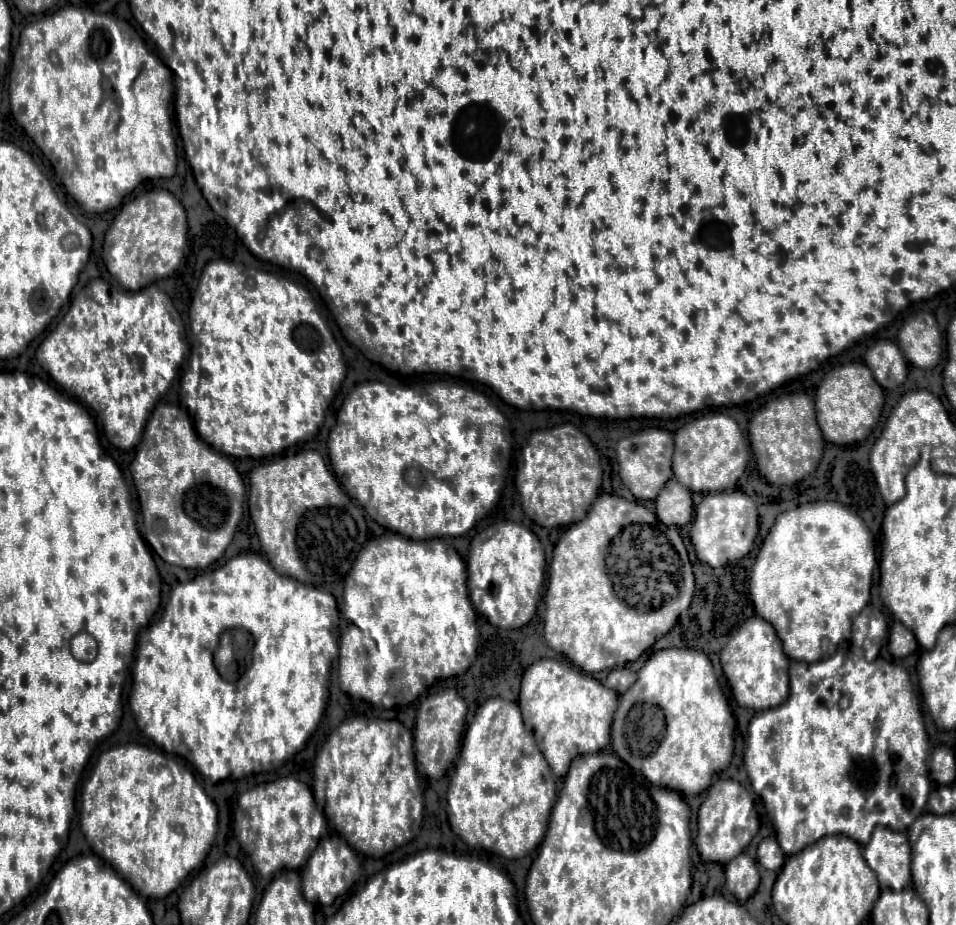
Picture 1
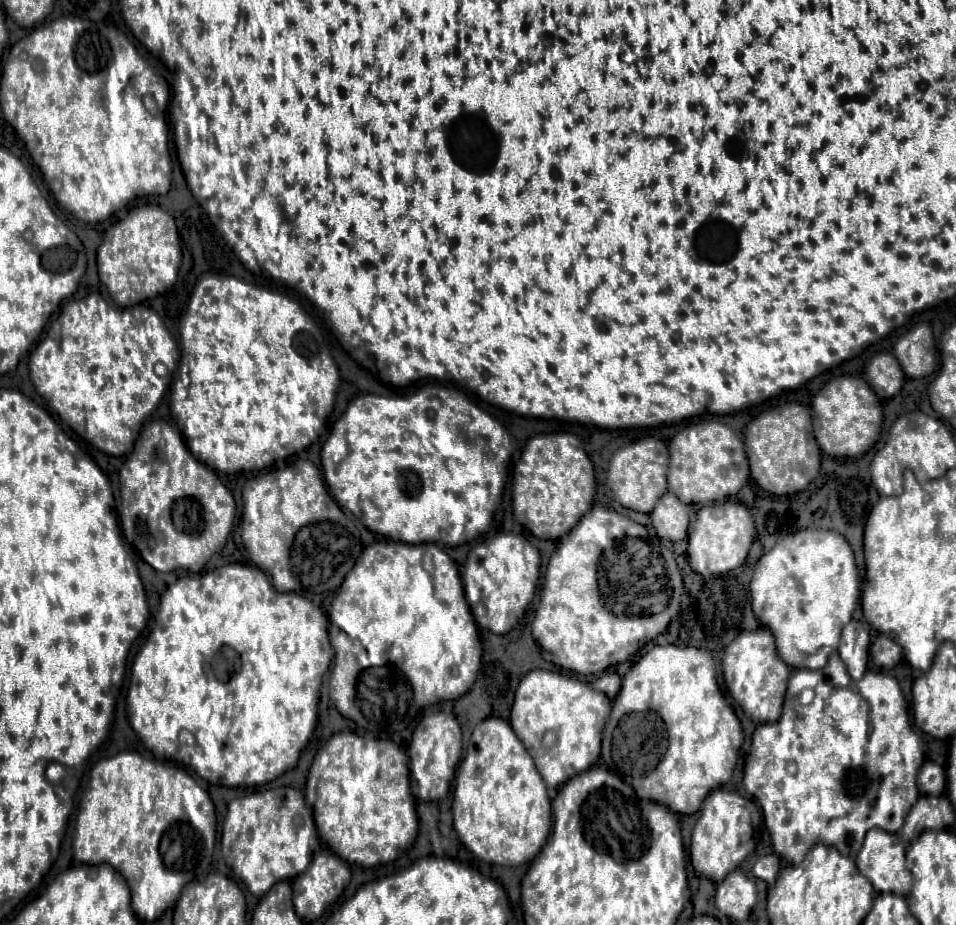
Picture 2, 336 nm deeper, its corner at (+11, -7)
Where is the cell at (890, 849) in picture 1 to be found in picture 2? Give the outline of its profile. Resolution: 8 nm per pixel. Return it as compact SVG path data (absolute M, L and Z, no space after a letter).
M879 828L871 830L867 834L863 848L859 850L855 862L857 862L859 872L865 878L869 878L875 892L891 892L891 894L899 894L899 896L907 896L911 892L913 876L909 876L909 868L905 862L905 842L899 838L899 834L891 834L891 832L879 830Z

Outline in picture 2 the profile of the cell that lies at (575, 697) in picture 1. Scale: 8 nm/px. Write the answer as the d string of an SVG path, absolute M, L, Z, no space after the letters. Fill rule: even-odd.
M531 670L517 686L509 720L511 728L535 760L547 788L559 788L569 778L589 770L597 762L601 752L601 732L609 712L611 700L603 692L593 690L589 684L561 672ZM547 730L553 730L557 736L551 748L543 746Z

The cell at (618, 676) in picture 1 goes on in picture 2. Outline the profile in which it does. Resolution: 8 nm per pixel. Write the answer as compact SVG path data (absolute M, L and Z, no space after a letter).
M613 670L603 672L603 674L593 682L593 688L599 690L599 692L605 692L609 698L615 698L617 692L621 690L621 678L619 678L617 672L613 672Z

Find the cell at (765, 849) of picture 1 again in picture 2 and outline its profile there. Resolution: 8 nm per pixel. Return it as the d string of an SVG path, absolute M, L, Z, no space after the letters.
M769 854L769 856L763 856L755 862L753 866L753 874L761 880L765 880L769 886L775 884L775 878L777 878L777 872L779 872L779 856L777 854Z

